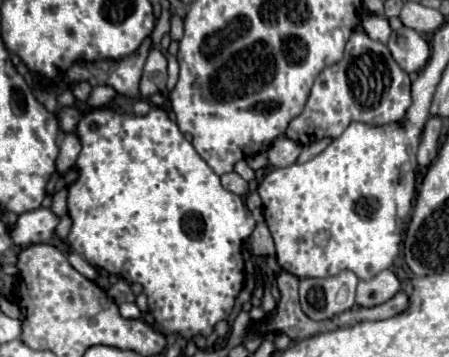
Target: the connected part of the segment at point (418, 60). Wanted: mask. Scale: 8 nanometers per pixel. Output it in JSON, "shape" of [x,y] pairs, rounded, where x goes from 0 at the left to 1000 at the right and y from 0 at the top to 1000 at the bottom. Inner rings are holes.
{"shape":[[[891,76],[886,87],[873,92],[873,104],[864,115],[864,137],[869,137],[878,171],[904,204],[944,193],[944,182],[953,176],[953,160],[958,160],[953,115],[935,92],[927,92],[922,81],[909,81],[909,76]]]}

